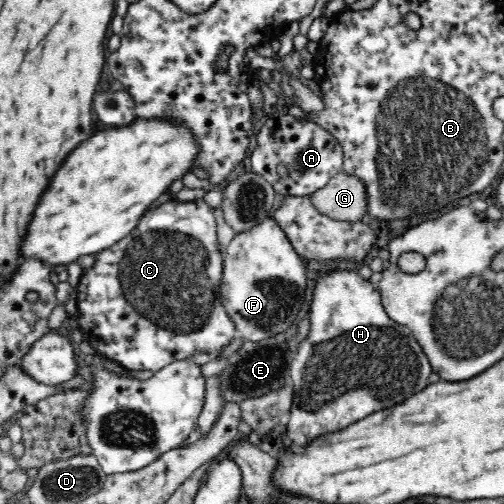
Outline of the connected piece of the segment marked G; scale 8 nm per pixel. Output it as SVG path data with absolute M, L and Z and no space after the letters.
M340 171L339 174L336 174L336 177L329 180L327 186L310 194L309 197L313 208L316 208L319 214L337 222L357 222L367 212L366 188L358 178L349 176L344 171Z

